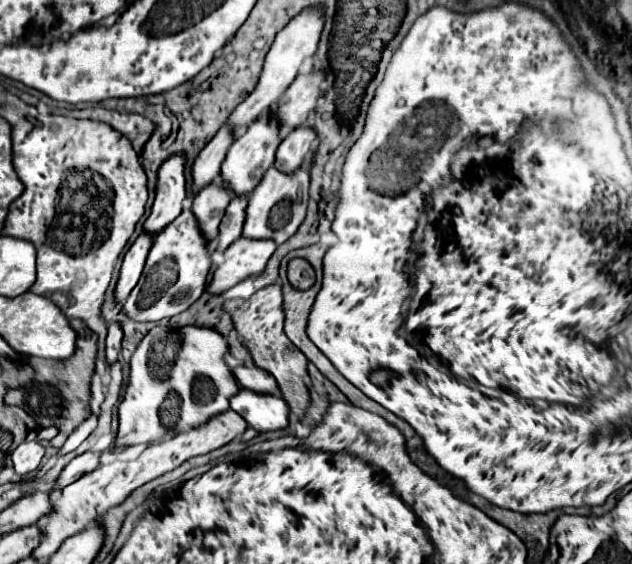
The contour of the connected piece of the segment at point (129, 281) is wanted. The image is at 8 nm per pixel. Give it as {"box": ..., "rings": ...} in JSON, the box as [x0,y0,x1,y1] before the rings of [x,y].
{"box":[115,233,153,305],"rings":[[[143,233],[127,251],[127,255],[123,259],[123,267],[121,267],[121,277],[119,277],[119,283],[115,289],[115,301],[119,305],[123,305],[127,301],[129,293],[141,279],[141,269],[145,267],[145,257],[151,249],[151,243],[153,243],[153,239],[147,233]]]}

